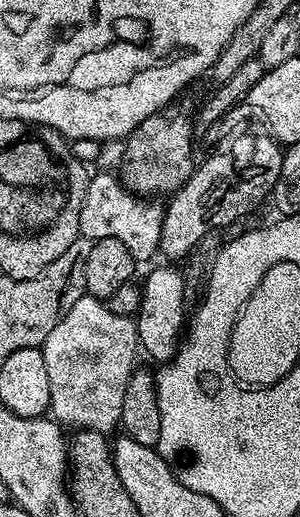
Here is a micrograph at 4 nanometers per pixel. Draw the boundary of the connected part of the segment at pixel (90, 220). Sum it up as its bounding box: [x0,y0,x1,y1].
[79,173,165,263]

